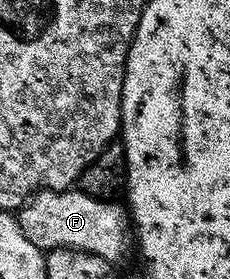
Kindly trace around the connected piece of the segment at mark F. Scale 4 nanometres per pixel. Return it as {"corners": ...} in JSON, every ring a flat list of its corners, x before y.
{"corners":[[77,190,39,192,17,209,16,215,24,238,28,238,32,246,43,250,71,248,117,262,126,248,126,232,128,236,128,216,119,204,97,200]]}

